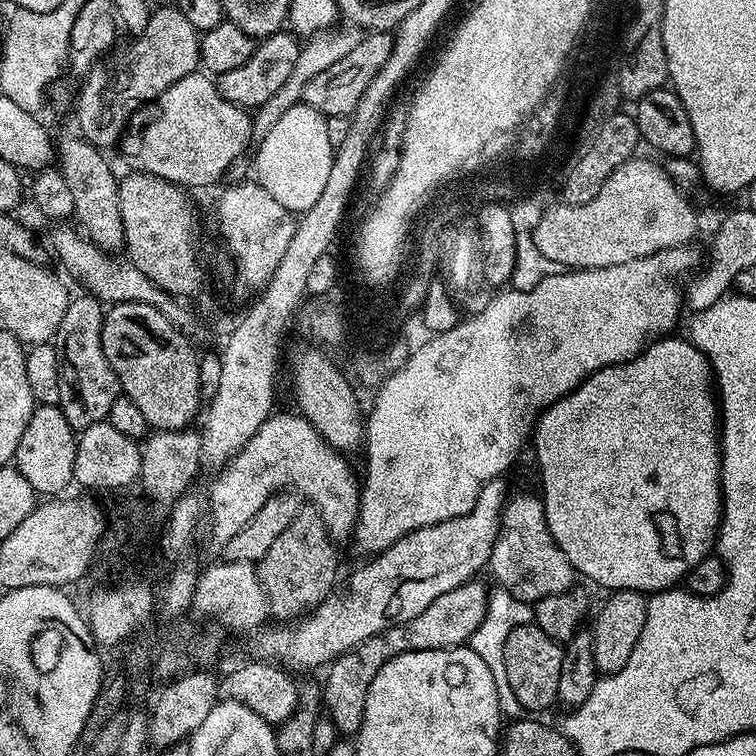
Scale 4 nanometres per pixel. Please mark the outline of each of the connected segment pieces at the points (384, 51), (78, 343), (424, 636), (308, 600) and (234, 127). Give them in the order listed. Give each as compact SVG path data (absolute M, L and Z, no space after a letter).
M391 31L368 32L364 40L358 42L358 46L350 50L350 54L346 54L346 58L338 58L334 66L329 66L327 70L322 70L322 74L317 74L314 78L310 78L310 82L306 82L303 103L327 117L351 117L358 102L362 102L362 96L366 94L370 82L374 82L382 66L386 66L386 58L390 58L393 39Z
M91 294L69 299L59 330L54 337L60 359L60 403L73 430L83 430L107 420L116 399L122 395L119 378L103 353L101 330L105 309L103 303Z
M473 578L462 586L442 594L442 598L434 598L418 618L410 618L410 622L402 622L385 632L379 632L374 638L366 638L356 648L337 656L327 669L328 677L322 683L322 704L326 716L336 723L340 732L355 734L360 731L360 723L364 717L366 694L370 682L374 682L374 674L403 652L418 650L438 650L439 648L458 648L467 645L472 639L474 630L482 622L488 605L489 589L480 585L479 579Z
M301 506L298 518L278 534L278 538L266 550L256 565L256 573L266 594L269 613L280 622L295 622L317 608L337 587L336 547L329 536L318 510Z
M197 70L189 76L178 78L158 97L160 116L156 116L137 136L125 135L122 140L124 156L132 163L137 172L149 172L172 184L179 184L185 190L192 188L208 188L216 184L228 172L228 167L248 148L254 137L254 120L245 109L234 102L222 98L216 89L216 80L211 75Z

